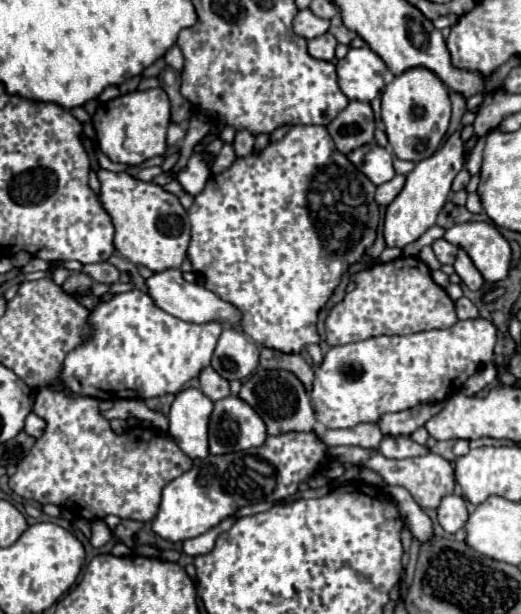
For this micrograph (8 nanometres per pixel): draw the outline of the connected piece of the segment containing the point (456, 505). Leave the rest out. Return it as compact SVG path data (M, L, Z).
M447 495L447 497L443 497L443 501L441 501L439 509L437 509L437 519L439 519L441 527L447 533L459 531L467 523L465 499L459 497L459 495Z

